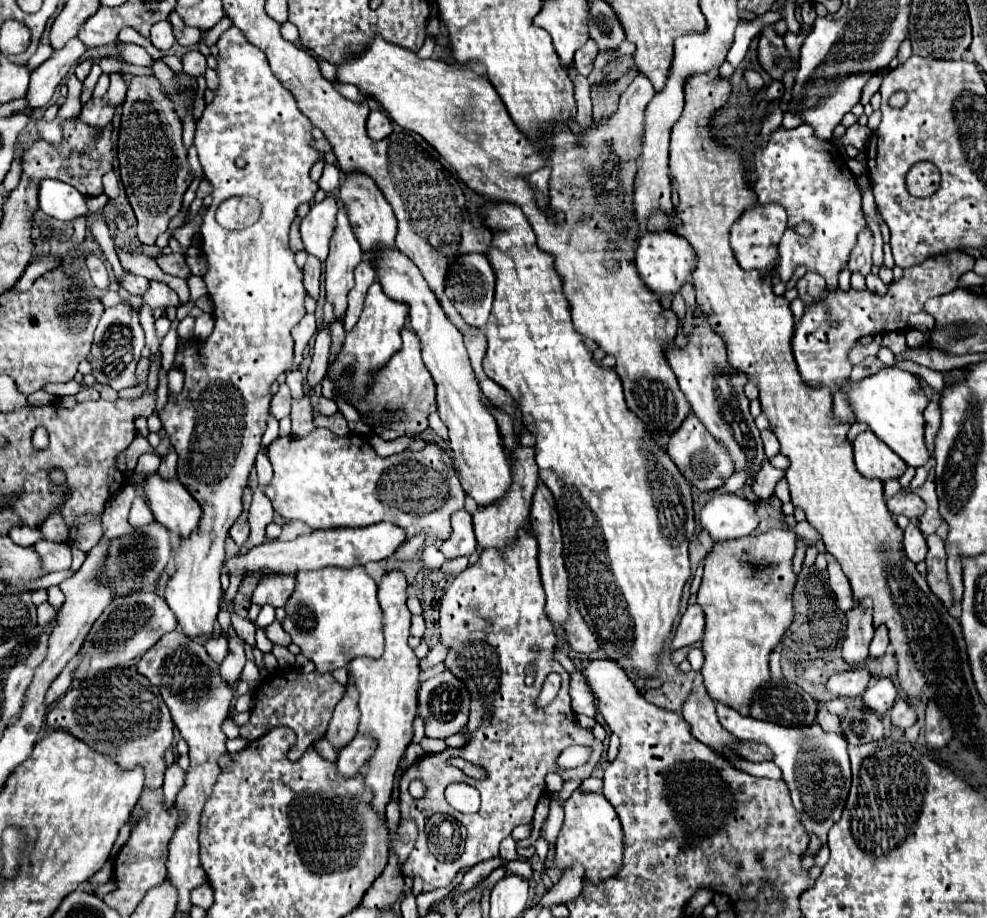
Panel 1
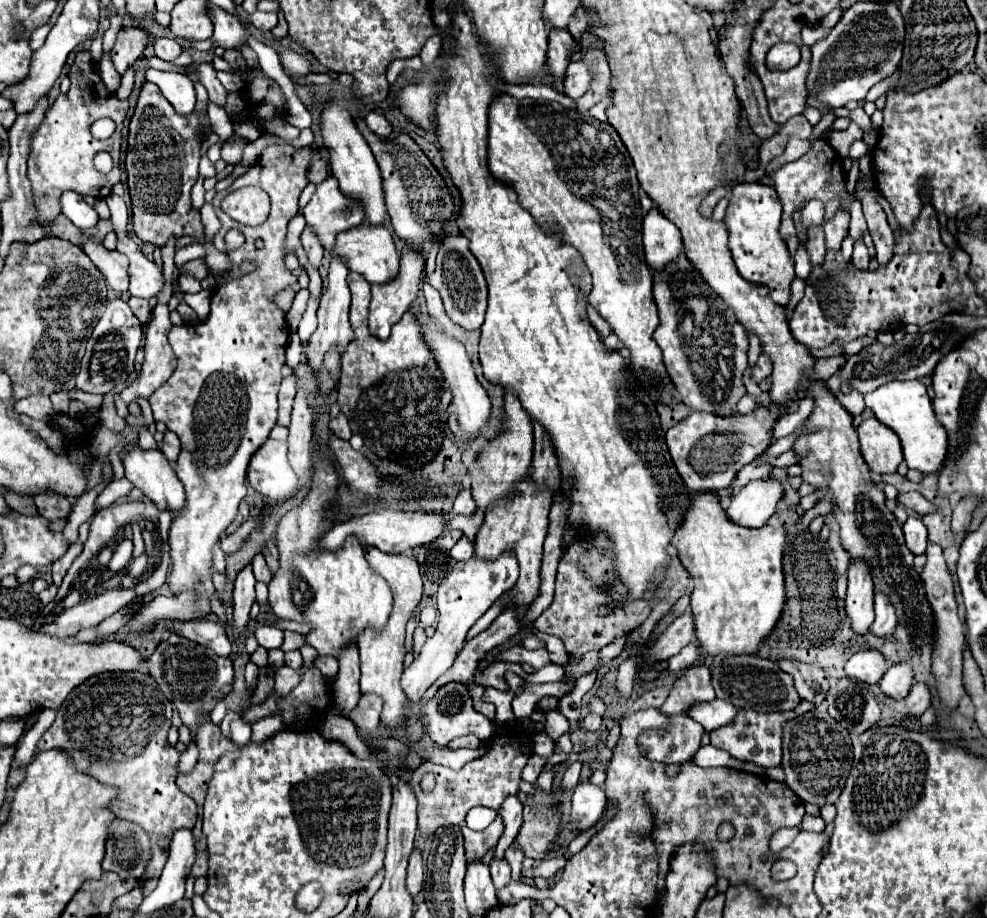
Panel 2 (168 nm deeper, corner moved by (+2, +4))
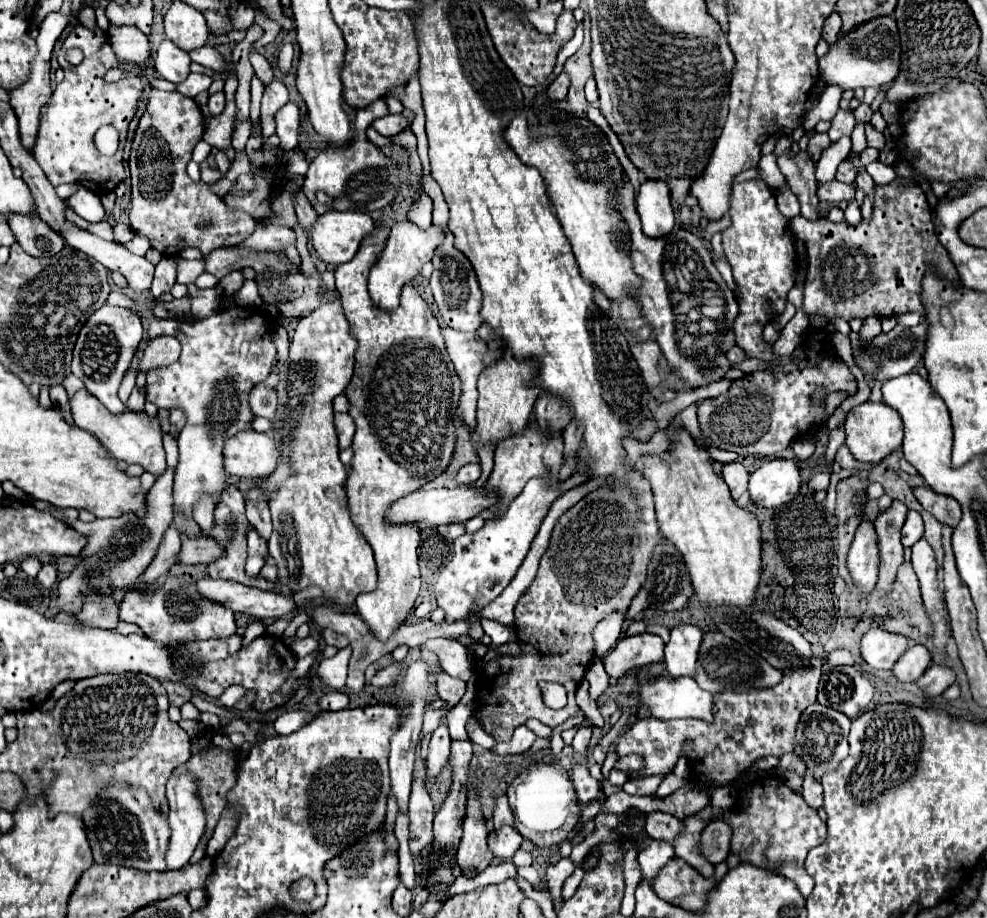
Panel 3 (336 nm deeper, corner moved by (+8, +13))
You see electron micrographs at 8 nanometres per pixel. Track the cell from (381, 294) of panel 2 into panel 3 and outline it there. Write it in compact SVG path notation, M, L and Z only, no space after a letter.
M401 222L391 228L383 254L381 254L379 262L371 268L371 274L369 274L369 294L377 308L381 308L385 312L393 312L399 306L399 296L401 296L403 286L409 284L421 272L421 266L431 260L433 250L437 248L437 244L443 242L441 236L443 236L443 232L439 228L431 226L429 230L423 232L413 222Z

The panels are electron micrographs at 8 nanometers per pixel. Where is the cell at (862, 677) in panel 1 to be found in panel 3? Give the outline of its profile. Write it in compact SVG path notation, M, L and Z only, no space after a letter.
M871 628L861 640L861 658L871 668L893 668L897 658L907 650L907 638L881 628Z

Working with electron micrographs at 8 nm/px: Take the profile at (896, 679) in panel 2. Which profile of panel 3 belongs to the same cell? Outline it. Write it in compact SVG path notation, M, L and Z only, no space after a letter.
M919 644L909 646L901 656L901 660L897 660L895 668L891 670L893 678L897 682L915 682L925 672L929 662L931 662L931 656L925 646L919 646Z

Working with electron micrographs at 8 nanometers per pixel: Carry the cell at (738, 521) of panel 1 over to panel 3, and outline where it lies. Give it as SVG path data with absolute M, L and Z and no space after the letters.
M769 460L751 474L747 494L751 502L763 508L777 508L795 498L799 484L801 484L801 474L797 462Z

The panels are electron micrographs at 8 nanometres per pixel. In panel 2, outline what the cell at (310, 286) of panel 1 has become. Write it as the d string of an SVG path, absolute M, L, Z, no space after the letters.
M305 227L303 235L301 235L301 241L303 241L303 247L305 247L307 255L309 255L311 265L313 265L313 267L319 267L319 265L321 265L321 259L323 259L323 251L325 251L325 249L323 249L323 245L321 245L319 237L315 235L315 229Z

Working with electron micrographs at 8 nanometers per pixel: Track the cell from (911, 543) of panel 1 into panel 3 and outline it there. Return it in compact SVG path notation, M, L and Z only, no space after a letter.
M909 510L907 512L907 520L903 524L901 544L903 546L913 546L921 536L923 536L923 520L921 520L921 514L915 512L915 510Z

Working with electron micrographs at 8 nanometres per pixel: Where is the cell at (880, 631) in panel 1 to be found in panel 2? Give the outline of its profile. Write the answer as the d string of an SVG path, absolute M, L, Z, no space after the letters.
M877 593L875 595L875 623L871 625L871 631L879 637L887 637L895 631L897 627L897 615L895 615L895 607L889 601L889 597L885 593Z

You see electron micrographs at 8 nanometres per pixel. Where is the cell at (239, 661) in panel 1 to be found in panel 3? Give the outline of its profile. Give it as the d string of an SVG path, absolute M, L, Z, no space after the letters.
M251 530L247 536L247 562L245 562L247 576L253 576L253 578L259 576L259 570L263 568L265 556L267 556L265 540L261 540L255 530Z

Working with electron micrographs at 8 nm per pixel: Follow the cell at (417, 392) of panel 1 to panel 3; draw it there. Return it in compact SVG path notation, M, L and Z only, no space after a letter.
M377 226L355 258L335 270L343 312L359 342L355 372L345 388L351 404L349 416L357 428L353 436L353 474L345 482L347 506L353 524L373 548L379 572L377 592L357 596L357 614L369 626L371 636L381 642L387 642L407 620L421 584L417 566L419 528L385 524L383 514L395 500L419 490L447 468L455 446L453 420L461 392L439 324L413 286L403 288L401 304L393 312L379 310L369 298L367 276L383 250L387 234L383 226Z

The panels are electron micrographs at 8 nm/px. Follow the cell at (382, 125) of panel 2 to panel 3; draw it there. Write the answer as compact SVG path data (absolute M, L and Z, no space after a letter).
M387 114L383 118L377 118L373 120L371 124L381 136L395 136L399 134L405 126L407 126L407 120L401 116L401 114Z

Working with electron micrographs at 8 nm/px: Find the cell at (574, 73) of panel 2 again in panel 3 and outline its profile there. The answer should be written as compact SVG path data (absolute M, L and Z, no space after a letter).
M561 72L549 86L547 90L547 96L551 100L563 100L567 96L567 90L569 90L569 74L567 72Z

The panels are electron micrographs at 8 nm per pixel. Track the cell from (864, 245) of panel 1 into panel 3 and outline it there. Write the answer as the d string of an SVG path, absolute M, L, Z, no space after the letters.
M831 180L819 186L817 196L819 200L825 200L825 202L851 202L855 198L855 186L843 184L839 180Z

